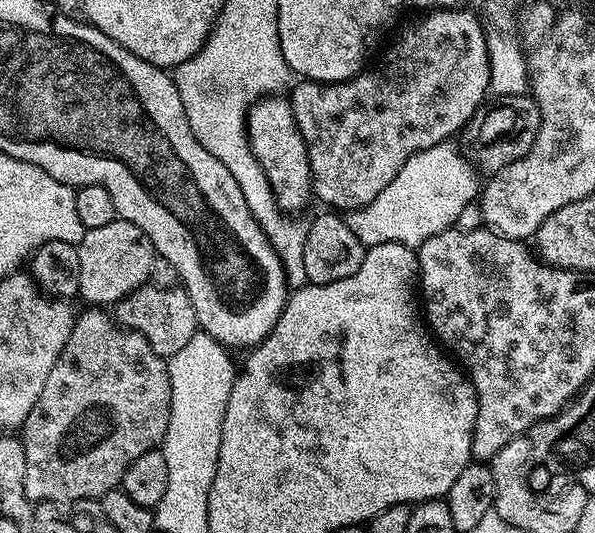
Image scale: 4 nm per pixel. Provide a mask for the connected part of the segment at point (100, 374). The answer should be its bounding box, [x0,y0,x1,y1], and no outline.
[20,308,171,502]

